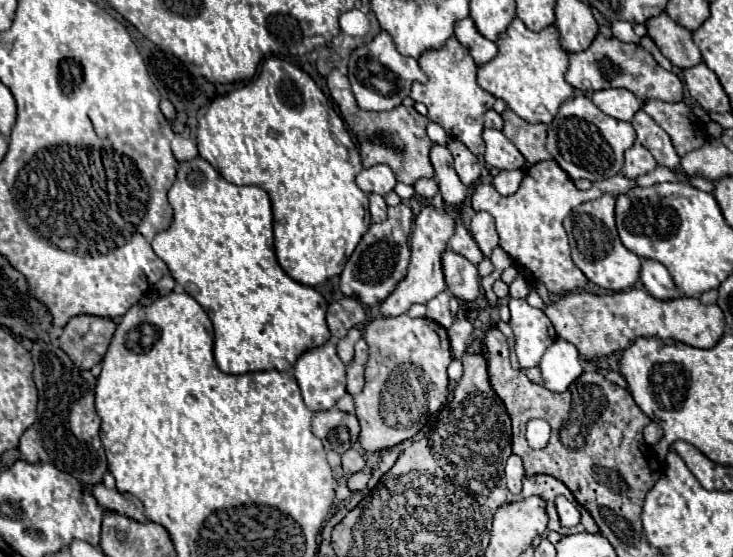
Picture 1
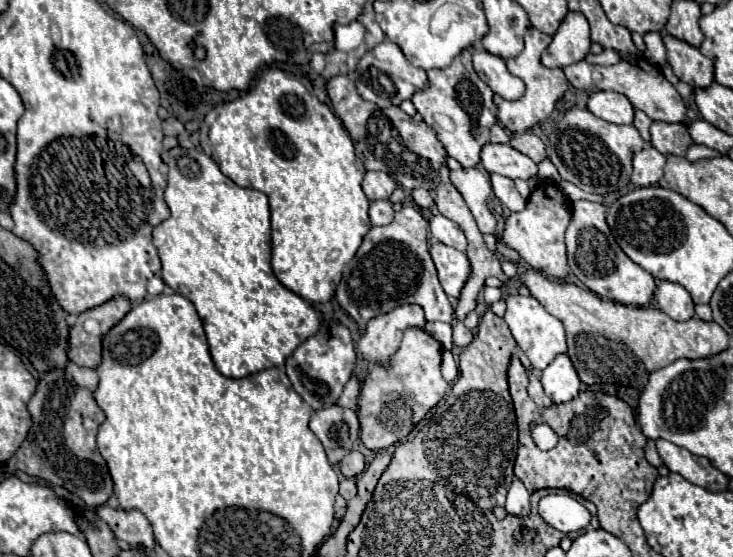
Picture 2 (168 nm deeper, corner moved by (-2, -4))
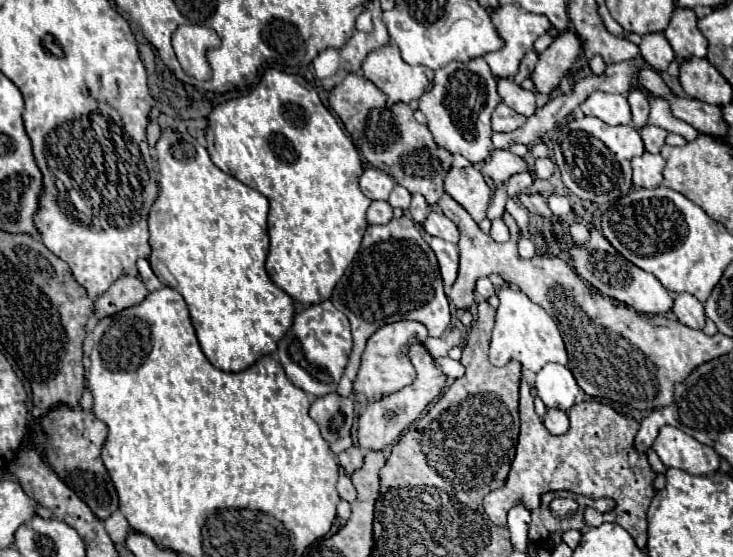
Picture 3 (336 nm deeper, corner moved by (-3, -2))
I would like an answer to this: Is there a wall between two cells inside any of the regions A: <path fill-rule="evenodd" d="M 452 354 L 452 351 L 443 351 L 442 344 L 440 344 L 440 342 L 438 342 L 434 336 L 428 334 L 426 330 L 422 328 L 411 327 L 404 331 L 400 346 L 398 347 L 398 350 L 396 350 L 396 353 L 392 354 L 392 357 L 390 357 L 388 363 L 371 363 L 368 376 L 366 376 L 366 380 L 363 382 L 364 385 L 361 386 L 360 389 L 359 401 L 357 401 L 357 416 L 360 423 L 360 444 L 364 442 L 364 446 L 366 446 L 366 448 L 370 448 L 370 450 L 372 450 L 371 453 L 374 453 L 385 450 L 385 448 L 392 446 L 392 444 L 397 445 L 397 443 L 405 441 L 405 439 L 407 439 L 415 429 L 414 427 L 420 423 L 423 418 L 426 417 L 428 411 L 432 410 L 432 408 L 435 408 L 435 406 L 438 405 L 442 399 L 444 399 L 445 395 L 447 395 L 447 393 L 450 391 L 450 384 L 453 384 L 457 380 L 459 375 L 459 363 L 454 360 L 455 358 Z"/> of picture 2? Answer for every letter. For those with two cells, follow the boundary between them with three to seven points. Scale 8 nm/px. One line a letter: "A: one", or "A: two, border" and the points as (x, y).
A: two, border (443, 351), (440, 373), (449, 384)

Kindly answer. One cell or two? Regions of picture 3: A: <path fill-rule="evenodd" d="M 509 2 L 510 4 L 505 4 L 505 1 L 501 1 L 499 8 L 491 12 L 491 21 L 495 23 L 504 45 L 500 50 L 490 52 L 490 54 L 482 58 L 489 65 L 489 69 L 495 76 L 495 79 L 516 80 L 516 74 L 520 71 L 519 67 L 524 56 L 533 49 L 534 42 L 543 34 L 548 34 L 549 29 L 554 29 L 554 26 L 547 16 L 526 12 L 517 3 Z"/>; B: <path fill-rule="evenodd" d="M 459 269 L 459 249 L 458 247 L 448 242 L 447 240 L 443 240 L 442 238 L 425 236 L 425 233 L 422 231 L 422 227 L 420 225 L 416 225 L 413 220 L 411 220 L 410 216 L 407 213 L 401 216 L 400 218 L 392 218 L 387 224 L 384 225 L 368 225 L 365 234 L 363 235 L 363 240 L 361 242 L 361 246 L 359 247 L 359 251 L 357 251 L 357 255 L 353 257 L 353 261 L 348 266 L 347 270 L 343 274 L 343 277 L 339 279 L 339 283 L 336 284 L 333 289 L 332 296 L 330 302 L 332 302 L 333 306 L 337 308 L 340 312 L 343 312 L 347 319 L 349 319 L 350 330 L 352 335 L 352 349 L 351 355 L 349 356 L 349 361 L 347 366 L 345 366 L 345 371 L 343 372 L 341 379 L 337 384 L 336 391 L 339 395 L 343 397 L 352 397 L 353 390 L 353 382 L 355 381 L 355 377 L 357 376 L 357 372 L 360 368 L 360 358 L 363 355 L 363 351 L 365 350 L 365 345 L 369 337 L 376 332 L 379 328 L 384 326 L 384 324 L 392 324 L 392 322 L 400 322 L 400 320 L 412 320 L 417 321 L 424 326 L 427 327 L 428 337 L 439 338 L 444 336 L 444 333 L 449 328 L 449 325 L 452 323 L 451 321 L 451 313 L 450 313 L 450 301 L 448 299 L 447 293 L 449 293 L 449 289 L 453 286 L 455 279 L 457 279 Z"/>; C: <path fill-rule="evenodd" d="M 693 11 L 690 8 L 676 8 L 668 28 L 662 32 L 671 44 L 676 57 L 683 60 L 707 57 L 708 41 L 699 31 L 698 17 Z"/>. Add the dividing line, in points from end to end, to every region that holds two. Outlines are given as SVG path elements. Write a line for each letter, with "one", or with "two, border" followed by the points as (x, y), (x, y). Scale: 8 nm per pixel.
A: one
B: two, border (427, 238), (428, 246), (437, 260), (443, 290), (446, 293)
C: one

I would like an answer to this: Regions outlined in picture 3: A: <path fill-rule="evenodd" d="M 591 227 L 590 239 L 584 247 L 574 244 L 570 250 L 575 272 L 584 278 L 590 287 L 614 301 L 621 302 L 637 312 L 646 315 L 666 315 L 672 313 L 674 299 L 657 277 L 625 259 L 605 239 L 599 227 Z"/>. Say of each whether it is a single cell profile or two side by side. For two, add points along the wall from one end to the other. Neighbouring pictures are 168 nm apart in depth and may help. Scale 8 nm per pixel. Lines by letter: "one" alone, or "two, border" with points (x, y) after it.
A: one

